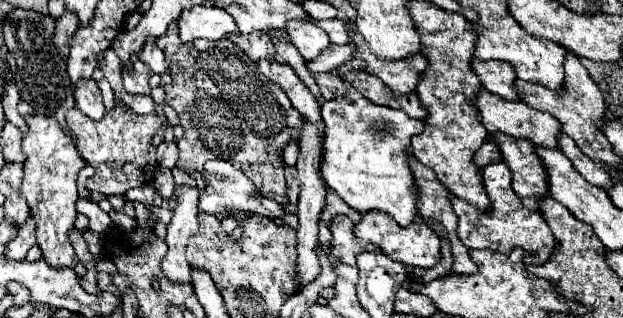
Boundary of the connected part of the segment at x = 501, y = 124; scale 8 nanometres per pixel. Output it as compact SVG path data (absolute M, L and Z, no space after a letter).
M484 88L474 96L474 102L480 110L482 124L486 126L488 132L502 132L502 134L508 134L508 136L514 136L514 138L528 138L530 142L534 142L538 146L558 148L558 136L560 136L562 128L560 128L560 122L556 122L554 116L550 116L546 112L540 112L540 110L534 110L520 100L516 100L516 102L504 100L500 96L490 94Z

